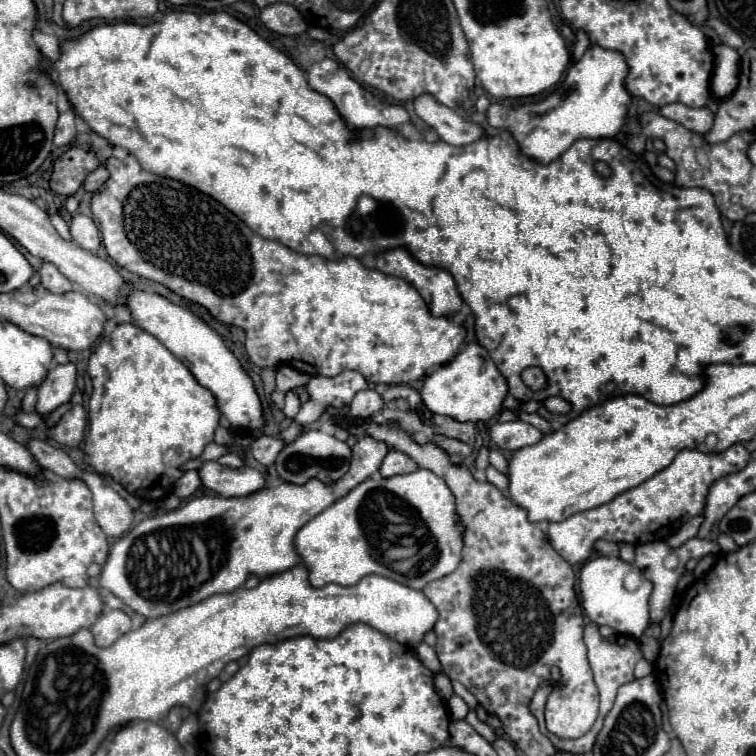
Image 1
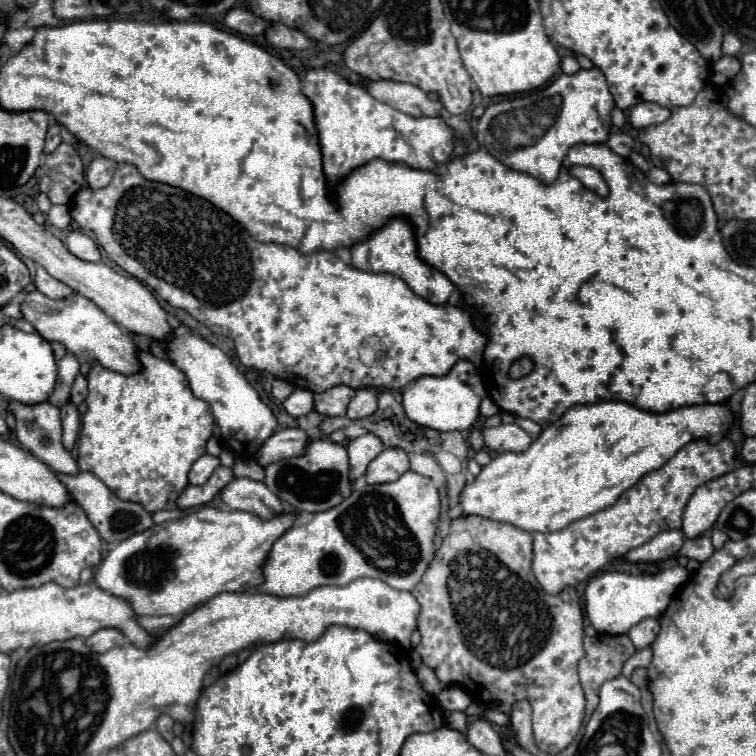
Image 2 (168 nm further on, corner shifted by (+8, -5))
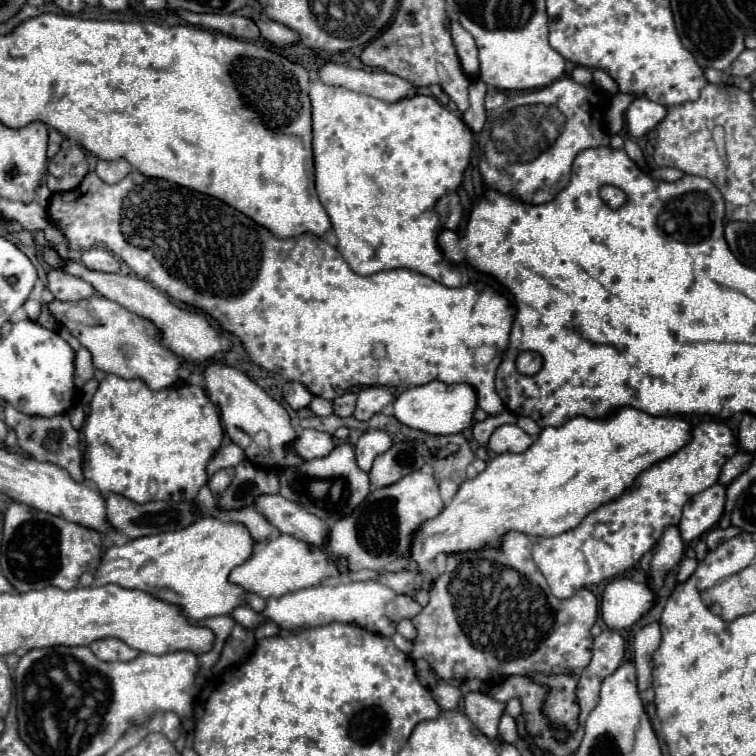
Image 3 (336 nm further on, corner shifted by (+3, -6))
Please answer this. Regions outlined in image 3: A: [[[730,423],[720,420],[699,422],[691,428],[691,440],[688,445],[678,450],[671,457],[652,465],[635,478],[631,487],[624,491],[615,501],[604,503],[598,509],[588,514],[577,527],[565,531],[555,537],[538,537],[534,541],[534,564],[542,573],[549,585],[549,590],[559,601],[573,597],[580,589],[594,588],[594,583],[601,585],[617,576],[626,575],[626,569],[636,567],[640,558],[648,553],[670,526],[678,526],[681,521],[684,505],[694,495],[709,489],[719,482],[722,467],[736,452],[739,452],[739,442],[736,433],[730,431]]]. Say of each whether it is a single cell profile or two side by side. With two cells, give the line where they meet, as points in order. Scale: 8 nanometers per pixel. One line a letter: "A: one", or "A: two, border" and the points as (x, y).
A: one

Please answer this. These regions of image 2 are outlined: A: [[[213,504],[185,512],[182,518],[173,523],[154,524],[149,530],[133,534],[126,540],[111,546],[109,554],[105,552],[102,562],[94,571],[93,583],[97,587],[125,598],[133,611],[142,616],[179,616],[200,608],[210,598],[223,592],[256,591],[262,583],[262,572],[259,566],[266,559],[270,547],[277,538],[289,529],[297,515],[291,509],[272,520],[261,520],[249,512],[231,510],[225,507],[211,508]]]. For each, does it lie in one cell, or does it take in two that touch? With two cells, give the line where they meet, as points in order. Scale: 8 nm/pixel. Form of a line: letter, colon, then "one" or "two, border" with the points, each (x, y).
A: one

